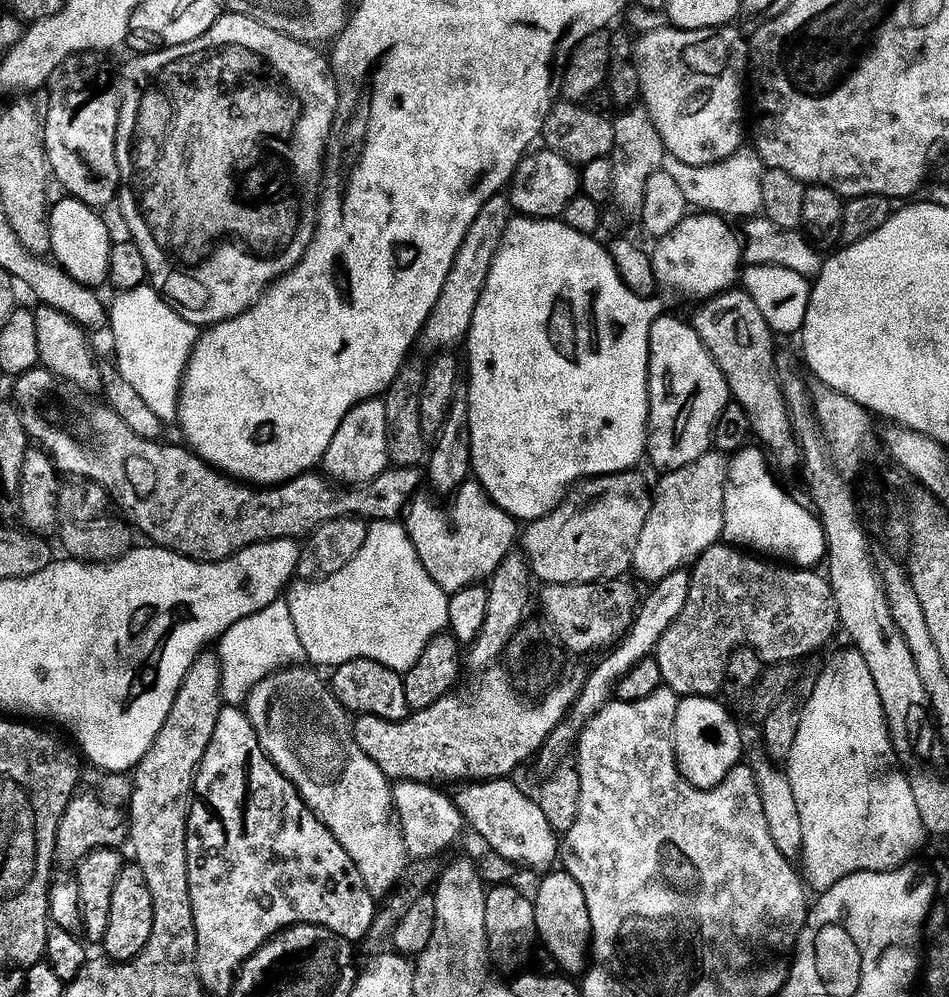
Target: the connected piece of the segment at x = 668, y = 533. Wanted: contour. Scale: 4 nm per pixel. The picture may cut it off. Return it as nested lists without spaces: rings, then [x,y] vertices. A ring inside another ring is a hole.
[[[709,450],[686,466],[675,468],[672,472],[664,472],[657,484],[655,481],[650,514],[646,514],[642,534],[638,534],[638,542],[634,546],[631,567],[633,573],[644,570],[646,582],[661,580],[666,574],[685,567],[686,562],[695,561],[702,550],[721,539],[724,530],[724,487],[728,485],[729,463],[727,455]]]

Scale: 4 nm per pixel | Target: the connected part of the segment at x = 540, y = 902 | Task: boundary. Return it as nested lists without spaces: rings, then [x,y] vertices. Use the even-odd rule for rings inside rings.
[[[548,870],[541,876],[544,877],[536,888],[536,896],[531,897],[539,943],[544,943],[545,950],[552,955],[552,960],[560,967],[557,969],[561,973],[583,973],[590,960],[592,938],[592,927],[586,910],[586,894],[582,894],[582,886],[578,886],[578,882],[574,882],[574,878],[568,872]]]

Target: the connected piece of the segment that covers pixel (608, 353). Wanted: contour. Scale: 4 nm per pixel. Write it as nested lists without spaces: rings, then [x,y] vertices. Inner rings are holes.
[[[523,214],[513,215],[511,222],[506,226],[506,234],[502,236],[502,242],[498,246],[498,254],[494,254],[494,262],[490,262],[490,274],[486,274],[486,282],[482,286],[482,294],[478,294],[478,306],[474,306],[474,318],[468,327],[466,345],[468,344],[468,368],[466,364],[466,376],[468,372],[468,385],[466,391],[468,394],[468,421],[470,422],[470,454],[472,455],[471,475],[476,476],[476,480],[481,489],[488,493],[493,504],[497,504],[503,512],[508,513],[509,517],[520,519],[520,522],[537,520],[539,516],[545,516],[551,512],[557,504],[566,496],[566,493],[577,482],[585,481],[589,477],[606,475],[607,472],[625,472],[628,469],[635,469],[636,464],[646,452],[648,443],[648,335],[650,326],[655,322],[657,316],[661,315],[662,308],[659,308],[652,298],[645,298],[634,294],[622,282],[614,262],[608,256],[607,247],[603,243],[596,241],[595,235],[574,230],[560,218],[541,218],[539,216],[526,216]]]

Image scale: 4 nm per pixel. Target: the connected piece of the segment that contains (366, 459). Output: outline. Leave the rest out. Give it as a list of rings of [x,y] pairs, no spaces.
[[[373,398],[360,400],[338,422],[338,430],[334,430],[334,438],[330,438],[330,446],[326,446],[326,454],[322,468],[333,481],[344,486],[365,484],[374,479],[389,467],[388,451],[386,450],[386,406],[383,399]]]

